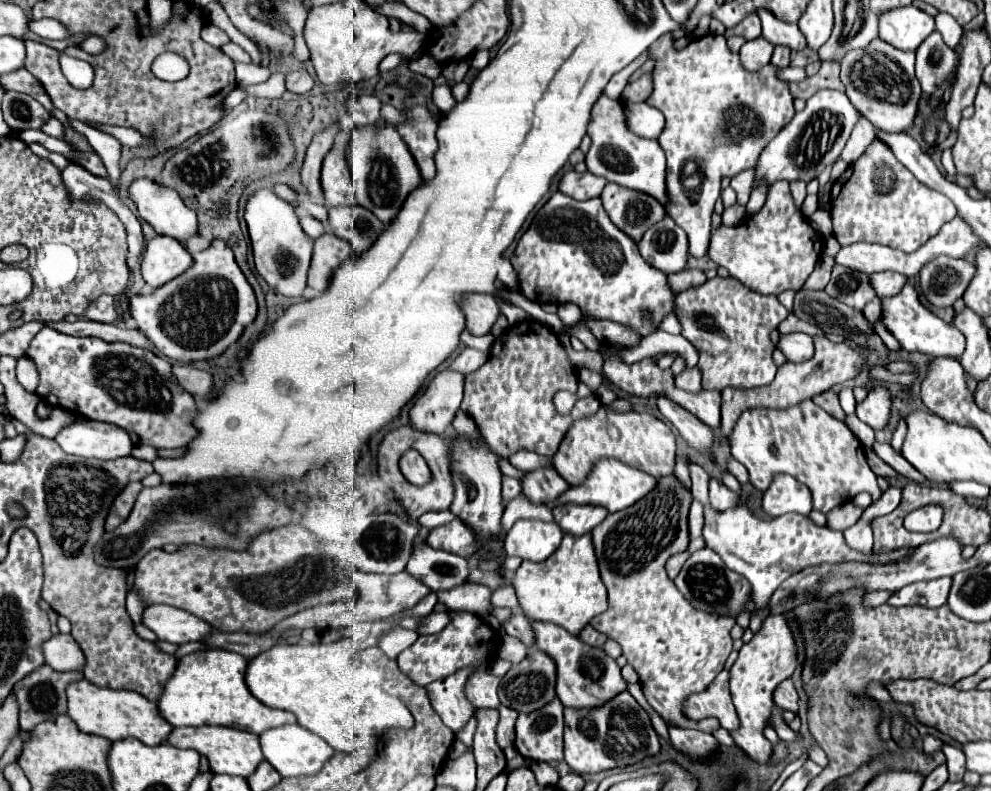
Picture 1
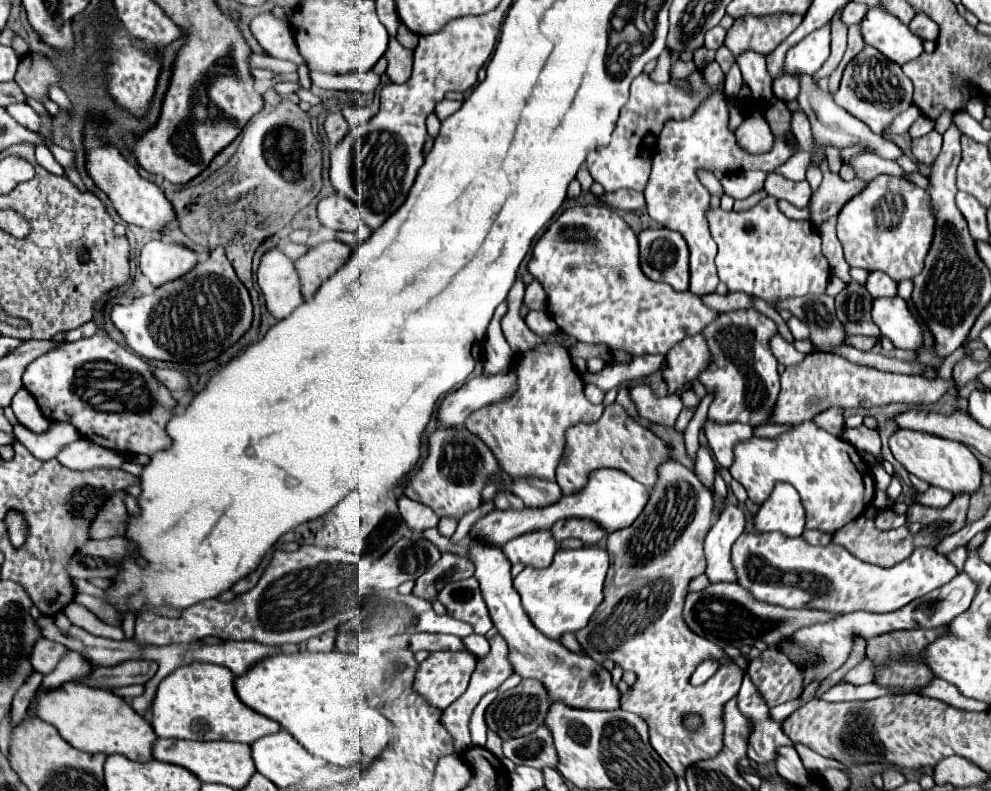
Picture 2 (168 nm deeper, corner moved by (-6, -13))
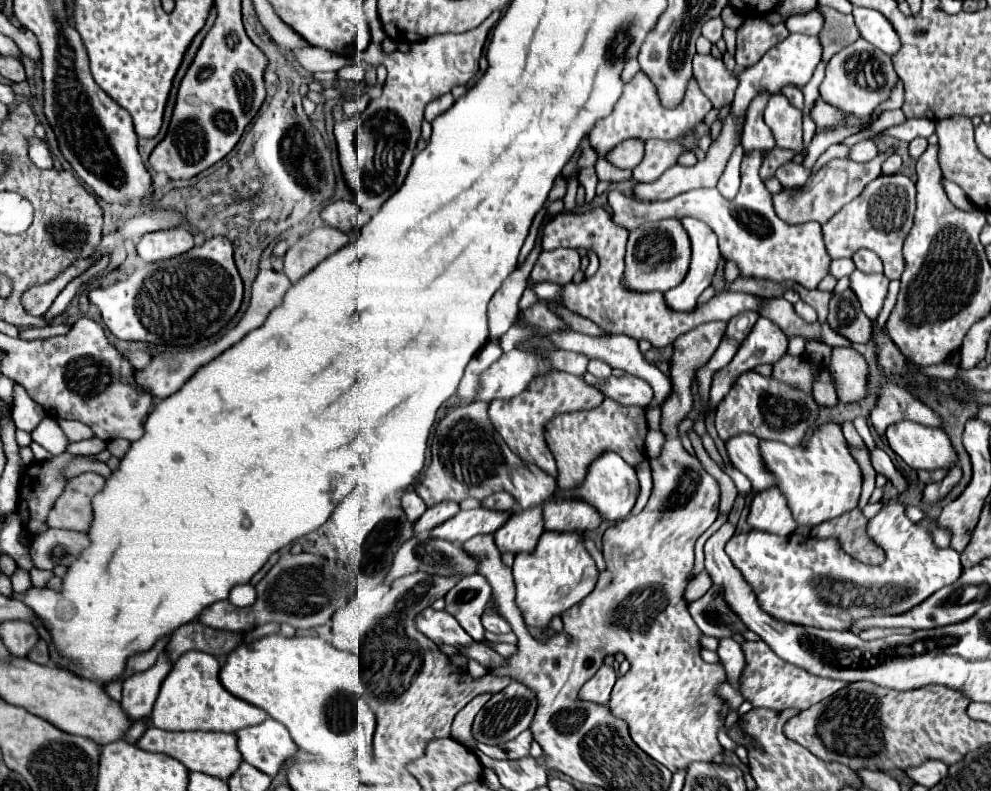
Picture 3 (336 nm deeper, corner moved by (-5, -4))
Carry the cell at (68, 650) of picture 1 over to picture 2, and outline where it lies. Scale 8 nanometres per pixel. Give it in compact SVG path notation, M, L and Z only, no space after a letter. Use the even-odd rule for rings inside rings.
M39 639L33 647L31 663L33 663L37 673L49 675L57 667L57 663L61 661L61 657L65 653L69 653L69 651L65 647L61 647L61 643L55 643L55 641L49 641L49 639Z

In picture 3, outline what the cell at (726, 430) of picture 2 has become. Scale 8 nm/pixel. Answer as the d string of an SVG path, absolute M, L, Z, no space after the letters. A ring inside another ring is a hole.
M738 434L730 438L726 442L726 450L730 462L742 474L748 476L754 492L774 488L774 476L770 476L770 470L766 470L766 464L762 462L762 454L758 450L758 438L754 434Z

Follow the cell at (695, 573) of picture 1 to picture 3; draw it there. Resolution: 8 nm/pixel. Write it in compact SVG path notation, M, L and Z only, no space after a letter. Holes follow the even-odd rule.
M712 586L700 600L688 604L688 610L696 626L706 636L730 638L746 630L740 618L726 606L722 598L722 590L718 586Z

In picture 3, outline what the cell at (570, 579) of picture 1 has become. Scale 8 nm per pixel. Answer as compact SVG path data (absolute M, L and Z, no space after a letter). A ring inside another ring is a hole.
M548 530L530 554L522 552L514 556L512 574L516 584L516 606L526 626L532 628L546 628L554 616L560 616L584 600L598 580L598 568L582 542L582 534L550 534Z

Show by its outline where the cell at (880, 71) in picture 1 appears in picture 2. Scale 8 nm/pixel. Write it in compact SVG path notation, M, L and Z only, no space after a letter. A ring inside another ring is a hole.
M867 45L845 67L841 87L835 93L835 101L853 117L867 123L873 133L883 135L885 129L893 123L893 119L911 107L911 95L913 95L913 83L911 79L907 79L907 75L903 75L901 65L885 59L877 49Z

